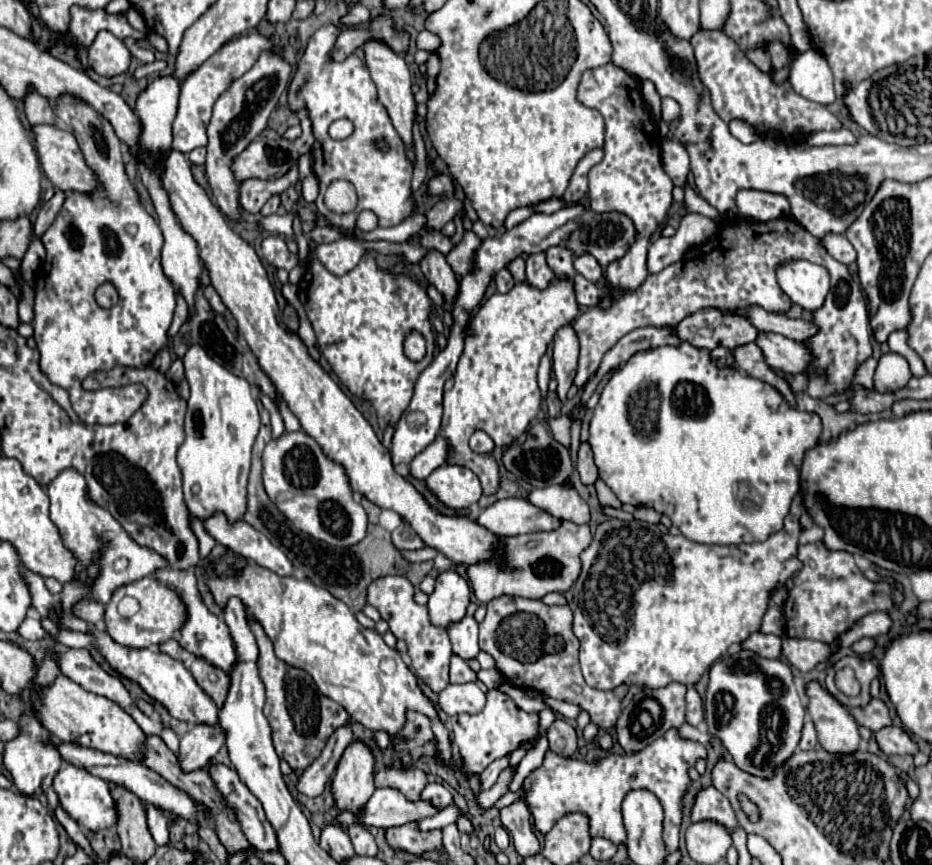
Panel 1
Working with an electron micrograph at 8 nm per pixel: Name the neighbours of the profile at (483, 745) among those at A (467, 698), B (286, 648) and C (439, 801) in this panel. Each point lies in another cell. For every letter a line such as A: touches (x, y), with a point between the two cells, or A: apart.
A: touches (473, 714)
B: touches (451, 733)
C: apart

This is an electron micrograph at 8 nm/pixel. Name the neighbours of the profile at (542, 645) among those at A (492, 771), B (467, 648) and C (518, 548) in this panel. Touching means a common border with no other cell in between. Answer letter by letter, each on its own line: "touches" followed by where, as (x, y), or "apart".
A: apart
B: touches (477, 637)
C: touches (513, 596)

